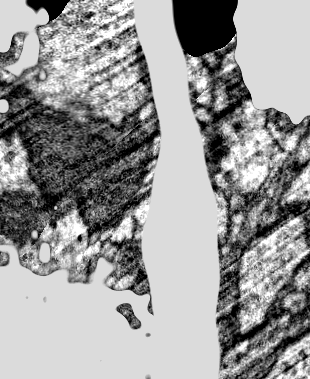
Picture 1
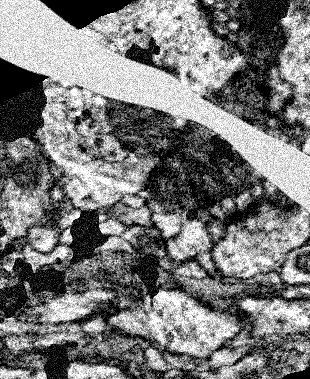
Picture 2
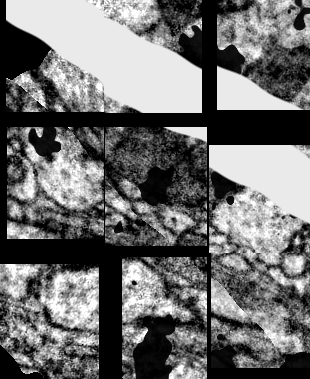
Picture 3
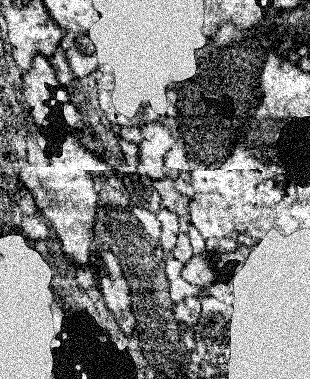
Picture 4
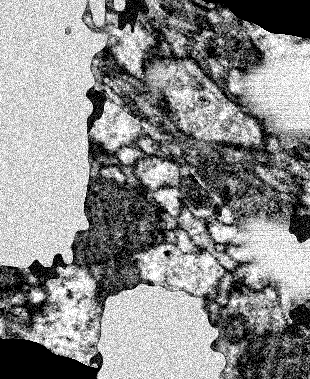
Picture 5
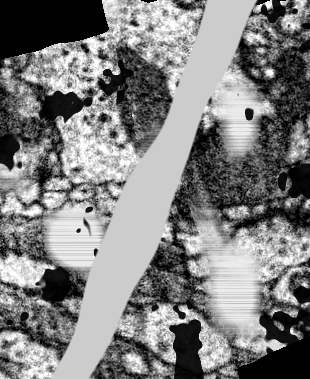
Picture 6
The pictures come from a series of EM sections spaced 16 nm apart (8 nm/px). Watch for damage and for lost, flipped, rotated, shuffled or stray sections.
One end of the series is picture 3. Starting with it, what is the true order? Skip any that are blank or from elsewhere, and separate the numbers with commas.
3, 6, 2, 4, 1, 5

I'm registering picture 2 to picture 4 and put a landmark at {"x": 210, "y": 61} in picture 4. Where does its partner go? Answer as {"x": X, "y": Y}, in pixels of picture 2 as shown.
{"x": 260, "y": 123}

